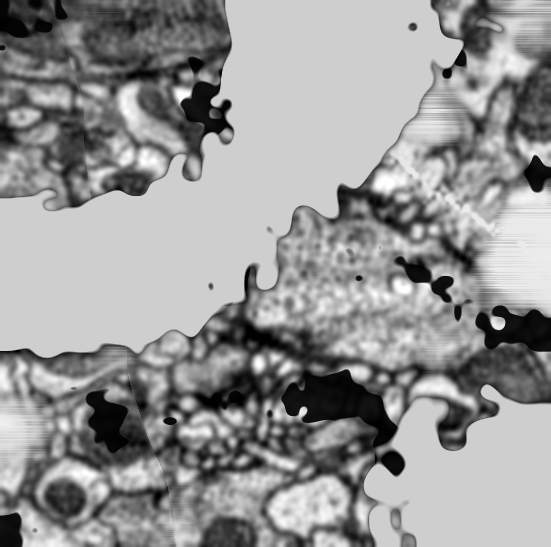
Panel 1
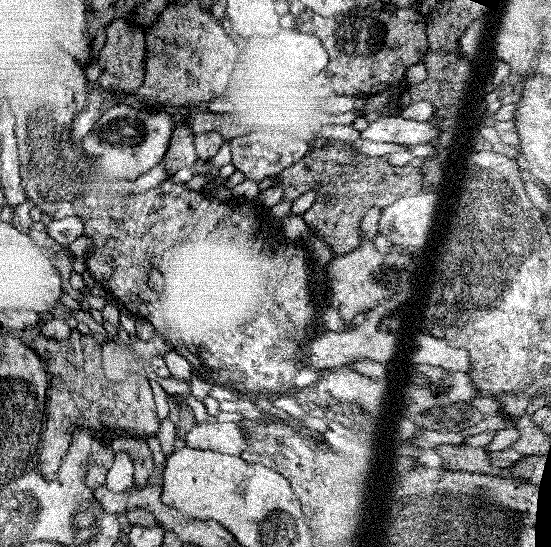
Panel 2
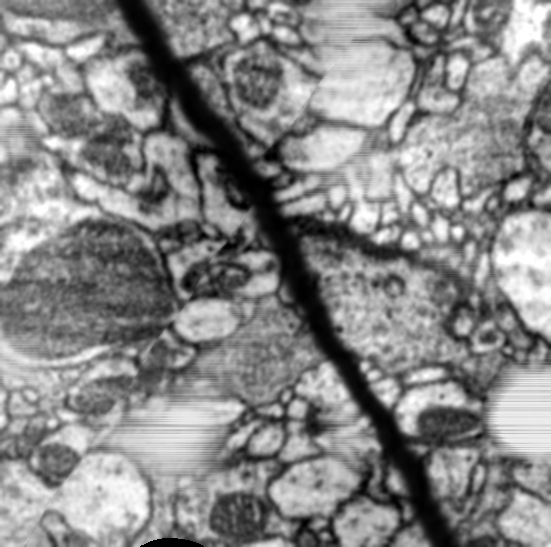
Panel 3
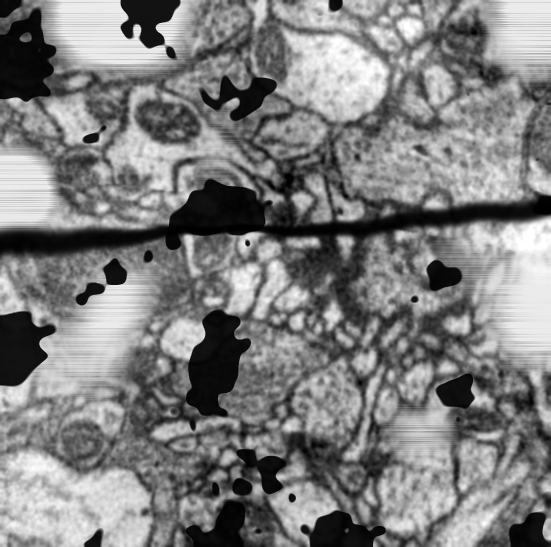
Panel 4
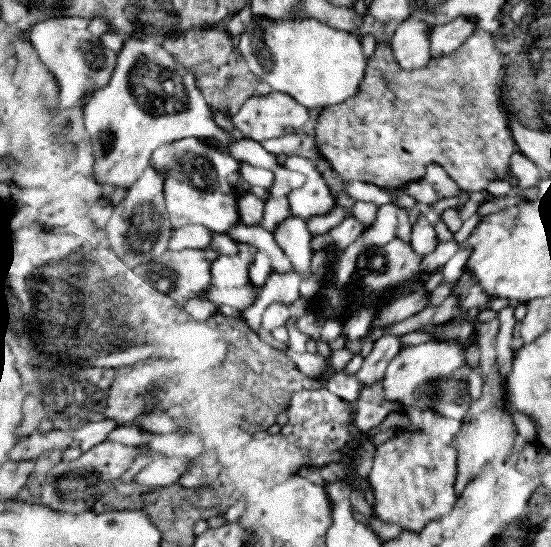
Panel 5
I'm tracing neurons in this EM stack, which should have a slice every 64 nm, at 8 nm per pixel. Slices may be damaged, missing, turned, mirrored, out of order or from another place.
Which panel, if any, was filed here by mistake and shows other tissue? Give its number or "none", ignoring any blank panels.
none

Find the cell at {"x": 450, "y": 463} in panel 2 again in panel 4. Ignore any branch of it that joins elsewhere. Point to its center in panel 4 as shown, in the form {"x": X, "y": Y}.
{"x": 35, "y": 120}

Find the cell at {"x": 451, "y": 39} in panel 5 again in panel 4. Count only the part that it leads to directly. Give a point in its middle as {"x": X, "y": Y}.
{"x": 468, "y": 80}

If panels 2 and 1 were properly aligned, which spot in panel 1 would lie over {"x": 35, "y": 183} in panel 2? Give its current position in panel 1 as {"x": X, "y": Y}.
{"x": 528, "y": 369}

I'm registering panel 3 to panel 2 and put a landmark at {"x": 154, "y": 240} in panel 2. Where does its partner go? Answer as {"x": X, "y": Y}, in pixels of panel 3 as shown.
{"x": 396, "y": 325}

